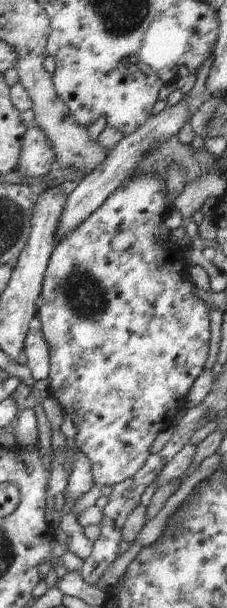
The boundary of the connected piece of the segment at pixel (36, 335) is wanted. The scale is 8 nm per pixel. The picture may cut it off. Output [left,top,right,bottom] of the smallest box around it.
[23,330,51,381]

